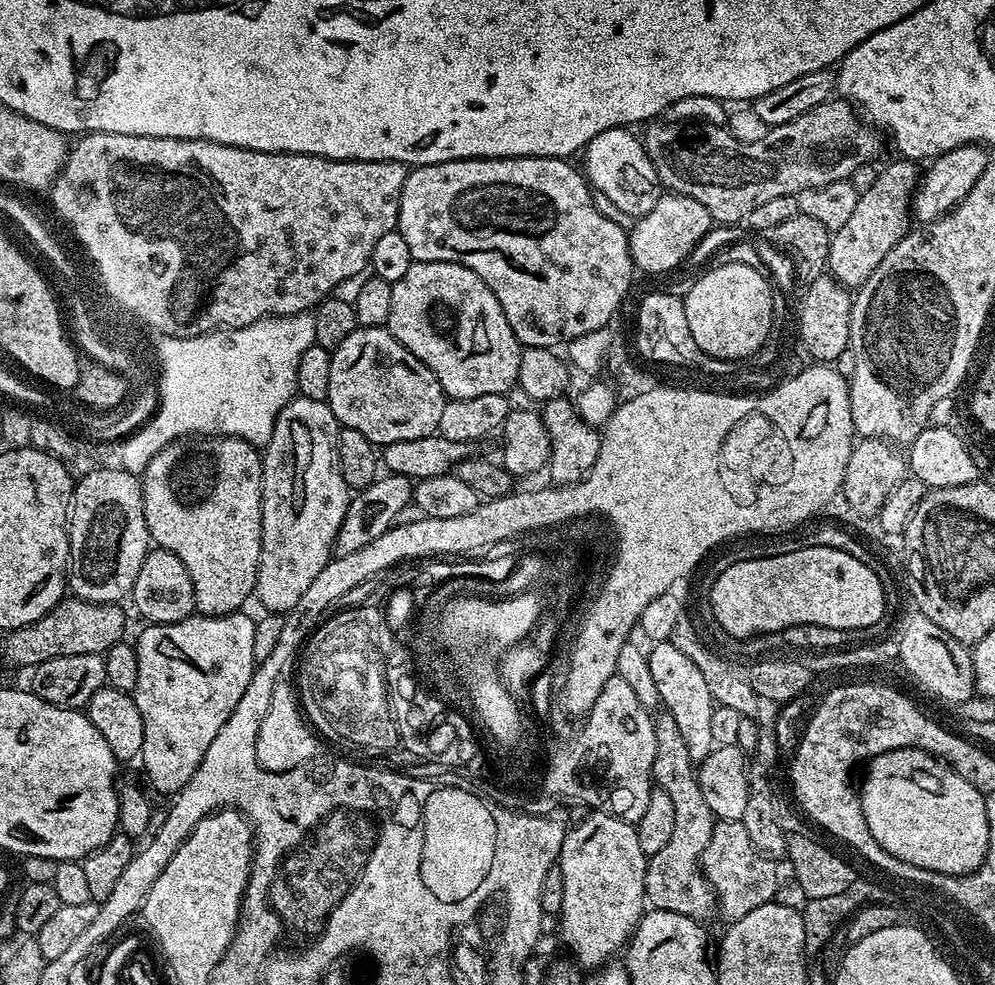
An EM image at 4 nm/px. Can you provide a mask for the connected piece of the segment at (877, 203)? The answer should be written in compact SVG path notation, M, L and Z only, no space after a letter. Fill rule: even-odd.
M896 158L893 164L888 164L872 177L869 188L863 189L858 198L858 206L838 231L832 233L832 245L828 255L827 271L832 279L837 280L849 290L861 288L874 274L878 262L902 242L902 238L910 230L914 220L912 201L916 189L920 187L922 172L913 161Z

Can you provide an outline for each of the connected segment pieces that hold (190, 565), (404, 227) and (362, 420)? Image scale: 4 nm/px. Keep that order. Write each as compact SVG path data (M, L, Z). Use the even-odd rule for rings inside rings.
M206 436L203 438L185 438L167 444L146 466L142 473L142 487L144 490L144 513L146 514L146 526L149 537L159 547L170 554L176 555L189 572L190 582L193 583L193 598L195 611L202 616L229 616L232 612L239 612L245 607L248 596L253 595L256 586L256 575L260 565L260 499L262 498L262 478L264 466L261 453L257 445L247 444L245 440L239 440L237 436Z
M507 156L501 160L451 160L441 164L422 164L413 167L408 173L402 186L400 213L398 214L397 229L409 247L413 261L416 262L454 262L474 270L486 286L498 298L502 306L502 314L506 314L506 322L510 322L510 330L514 330L516 339L524 348L559 349L567 346L580 335L590 334L601 328L609 327L613 322L612 315L620 308L628 287L632 284L632 252L628 249L628 232L619 224L619 219L611 220L606 213L600 212L596 205L597 197L590 187L583 171L576 168L564 158L554 156Z
M357 327L342 346L331 349L327 404L336 421L358 430L374 446L426 438L436 432L446 399L438 378L392 337L387 327Z

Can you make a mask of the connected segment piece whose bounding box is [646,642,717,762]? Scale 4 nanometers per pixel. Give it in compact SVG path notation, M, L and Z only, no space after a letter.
M673 642L653 643L646 655L650 666L651 677L658 688L663 711L670 713L674 722L678 722L678 730L686 741L686 751L694 762L706 759L717 747L714 734L710 730L710 714L714 714L716 704L712 699L712 691L703 670L698 667L683 647Z

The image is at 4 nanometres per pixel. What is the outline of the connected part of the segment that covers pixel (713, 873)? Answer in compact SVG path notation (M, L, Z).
M716 820L710 842L706 842L706 850L700 855L700 871L716 892L719 915L724 915L728 922L746 918L750 910L758 910L758 906L776 899L776 868L764 857L767 855L754 846L752 838L753 833L746 830L743 820Z

